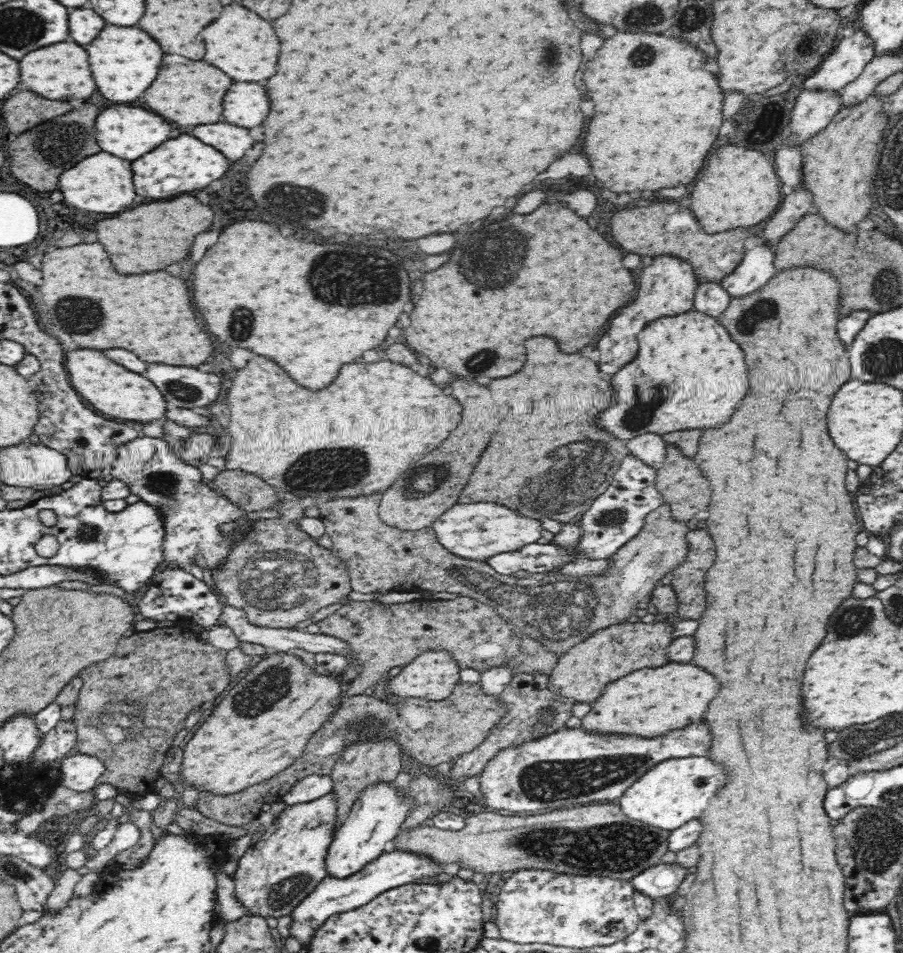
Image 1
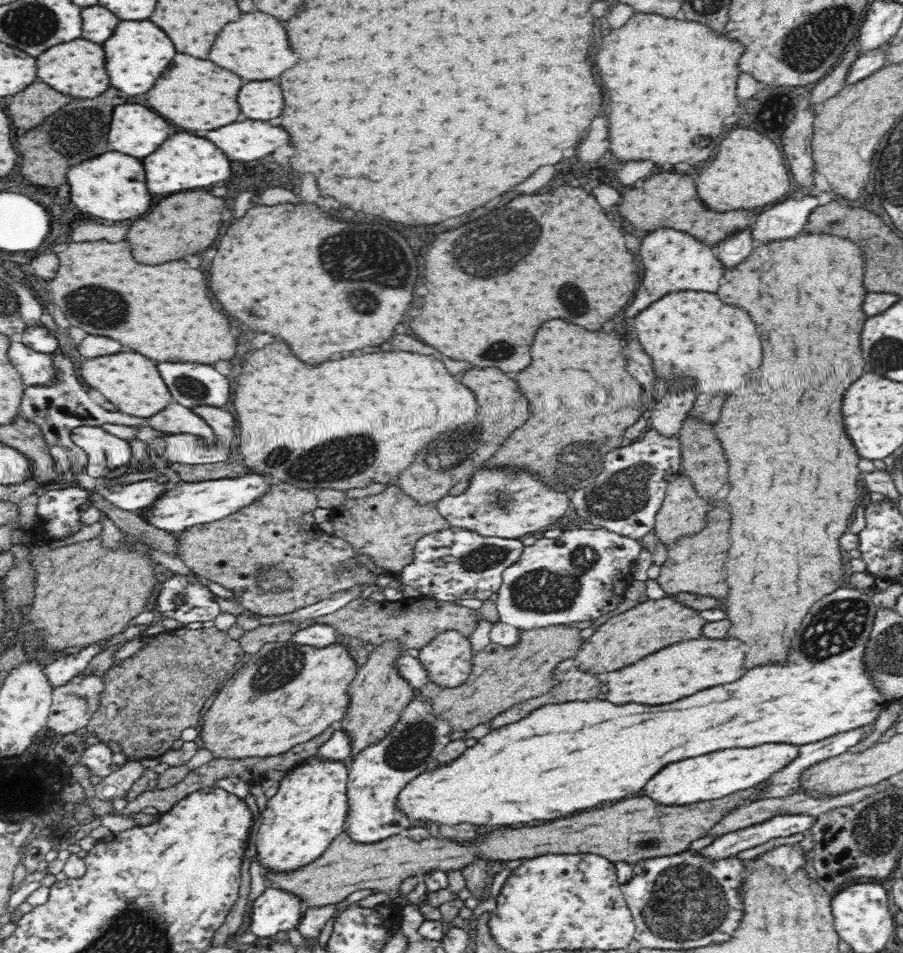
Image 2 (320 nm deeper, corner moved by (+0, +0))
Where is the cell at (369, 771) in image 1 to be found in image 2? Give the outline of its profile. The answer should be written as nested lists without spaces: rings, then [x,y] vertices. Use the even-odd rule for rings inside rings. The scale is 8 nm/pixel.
[[[388,640],[382,646],[376,646],[349,684],[347,698],[350,704],[342,720],[339,720],[340,724],[336,724],[349,738],[351,756],[347,763],[351,763],[364,748],[382,742],[392,732],[404,708],[413,700],[412,687],[394,669],[394,660],[402,654],[395,640]]]

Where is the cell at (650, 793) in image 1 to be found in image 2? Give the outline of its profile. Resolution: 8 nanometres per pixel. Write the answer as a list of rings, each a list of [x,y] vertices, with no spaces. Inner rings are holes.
[[[766,744],[762,748],[732,748],[726,752],[714,752],[710,756],[695,756],[690,760],[673,762],[662,768],[662,772],[658,772],[644,786],[642,796],[647,796],[662,807],[690,807],[724,798],[736,791],[756,787],[798,756],[798,751],[798,746],[793,744]]]

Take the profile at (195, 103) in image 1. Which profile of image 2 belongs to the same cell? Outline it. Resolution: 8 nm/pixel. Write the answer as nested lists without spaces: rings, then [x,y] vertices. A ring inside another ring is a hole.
[[[176,54],[158,84],[148,92],[148,106],[184,130],[214,130],[238,120],[236,94],[242,84],[240,76],[214,66],[210,60]]]

